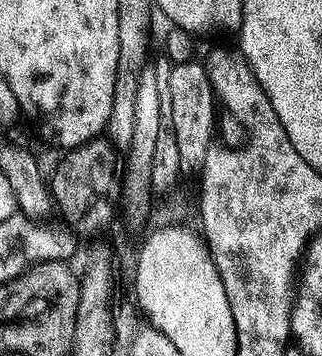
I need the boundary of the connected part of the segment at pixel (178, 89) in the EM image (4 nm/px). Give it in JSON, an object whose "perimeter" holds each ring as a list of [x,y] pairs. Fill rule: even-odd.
{"perimeter":[[[200,61],[175,62],[169,67],[169,79],[163,83],[167,91],[167,122],[179,144],[182,171],[200,171],[204,158],[209,154],[213,138],[213,85]]]}

